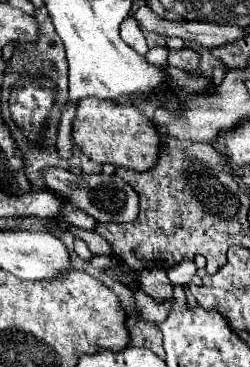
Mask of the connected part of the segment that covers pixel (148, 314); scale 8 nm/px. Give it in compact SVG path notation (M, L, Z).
M136 291L136 303L138 303L138 311L140 311L140 319L144 321L152 321L156 325L162 323L162 319L166 319L170 307L172 307L172 301L166 301L166 303L156 303L152 297L148 297L144 291Z

